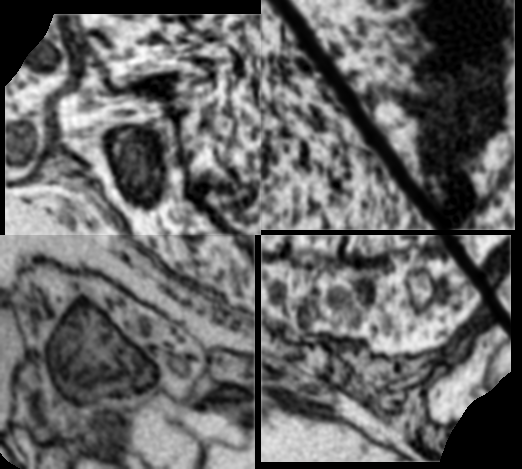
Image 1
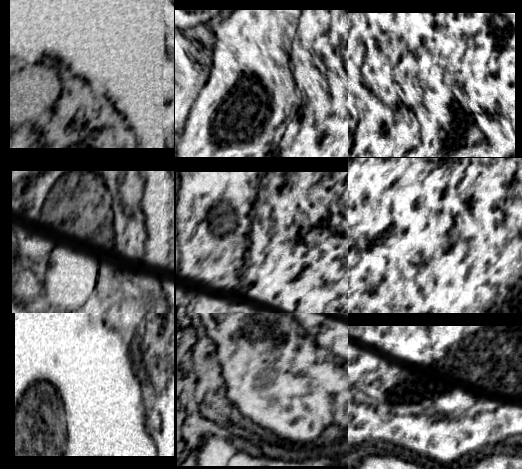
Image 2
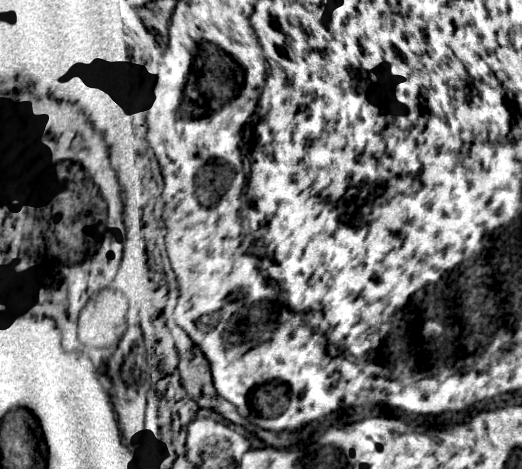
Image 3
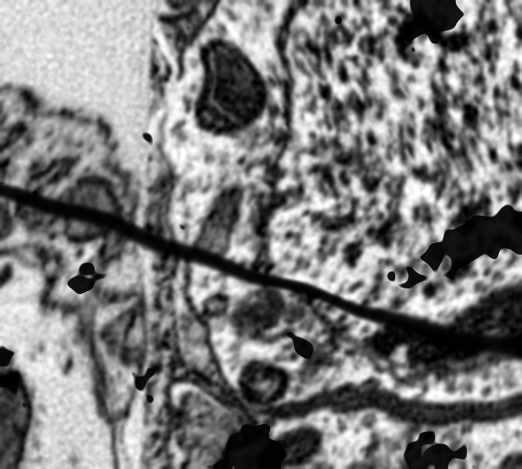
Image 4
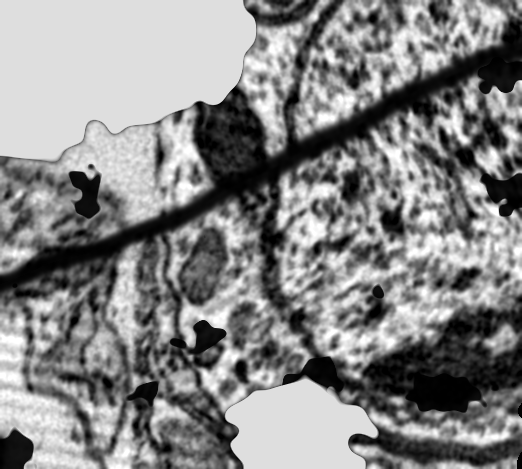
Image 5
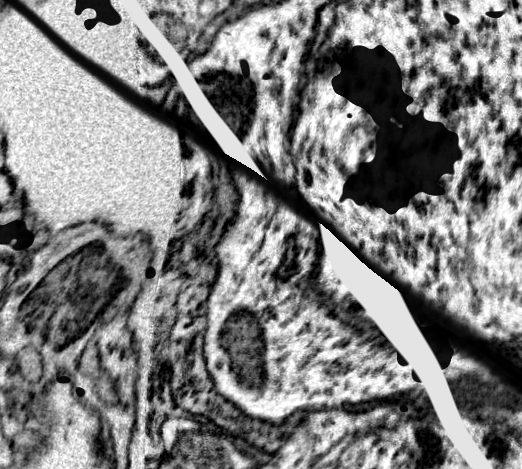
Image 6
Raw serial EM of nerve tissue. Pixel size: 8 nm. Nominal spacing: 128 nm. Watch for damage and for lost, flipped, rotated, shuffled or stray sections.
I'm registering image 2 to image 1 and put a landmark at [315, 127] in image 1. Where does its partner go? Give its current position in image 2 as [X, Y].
[354, 248]

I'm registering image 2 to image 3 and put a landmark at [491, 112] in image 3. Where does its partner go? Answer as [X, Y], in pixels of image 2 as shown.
[514, 164]

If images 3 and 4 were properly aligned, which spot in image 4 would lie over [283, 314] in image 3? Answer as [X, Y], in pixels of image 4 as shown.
[285, 303]

